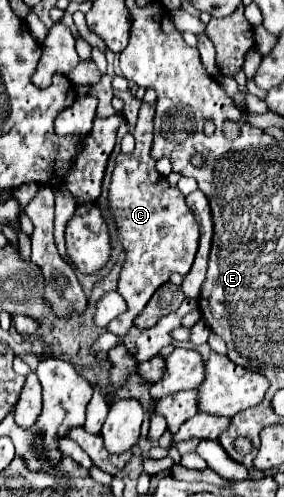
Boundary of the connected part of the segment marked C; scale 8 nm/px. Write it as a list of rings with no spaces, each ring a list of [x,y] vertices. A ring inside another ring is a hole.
[[[141,103],[139,119],[135,125],[135,149],[129,155],[119,155],[109,187],[109,211],[119,225],[119,237],[125,247],[125,265],[119,277],[119,293],[129,305],[129,311],[109,323],[109,331],[125,335],[133,327],[133,319],[143,311],[151,295],[169,281],[171,273],[185,277],[193,265],[199,245],[199,225],[195,215],[185,203],[185,195],[167,183],[155,169],[151,157],[153,145],[153,117],[155,105]]]

